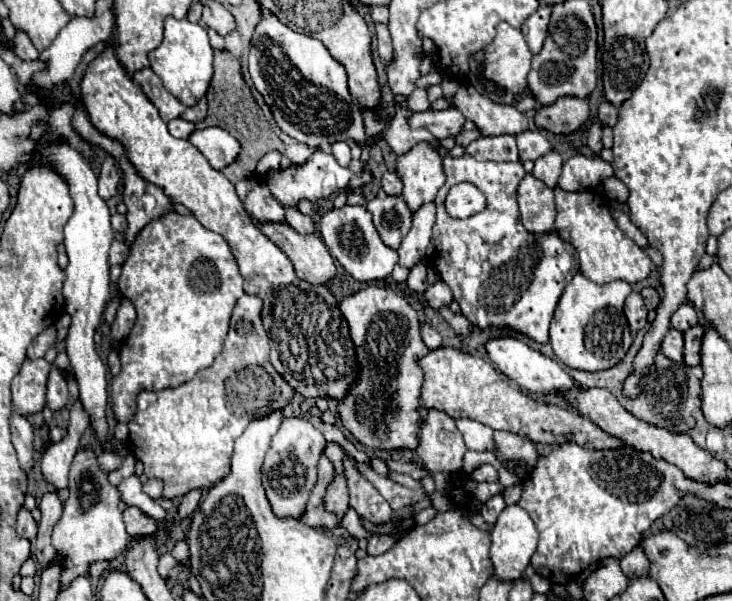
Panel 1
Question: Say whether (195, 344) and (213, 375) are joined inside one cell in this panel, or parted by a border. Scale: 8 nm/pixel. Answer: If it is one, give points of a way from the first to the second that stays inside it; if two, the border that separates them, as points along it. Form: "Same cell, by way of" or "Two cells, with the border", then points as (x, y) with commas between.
Two cells, with the border (159, 391), (177, 388), (189, 382), (200, 370), (204, 370), (204, 368), (208, 368), (208, 366), (214, 363), (216, 356), (223, 350), (234, 306)

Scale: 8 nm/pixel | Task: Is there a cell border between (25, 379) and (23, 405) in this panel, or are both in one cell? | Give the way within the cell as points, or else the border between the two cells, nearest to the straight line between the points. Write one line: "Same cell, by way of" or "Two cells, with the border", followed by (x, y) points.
Same cell, by way of (21, 382), (21, 395)

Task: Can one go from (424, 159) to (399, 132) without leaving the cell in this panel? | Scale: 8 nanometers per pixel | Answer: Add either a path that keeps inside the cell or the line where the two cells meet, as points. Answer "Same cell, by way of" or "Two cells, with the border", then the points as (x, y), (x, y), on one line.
Two cells, with the border (397, 156), (406, 154), (406, 152), (411, 151), (419, 143), (428, 143), (429, 147), (432, 147), (434, 150), (442, 150)

